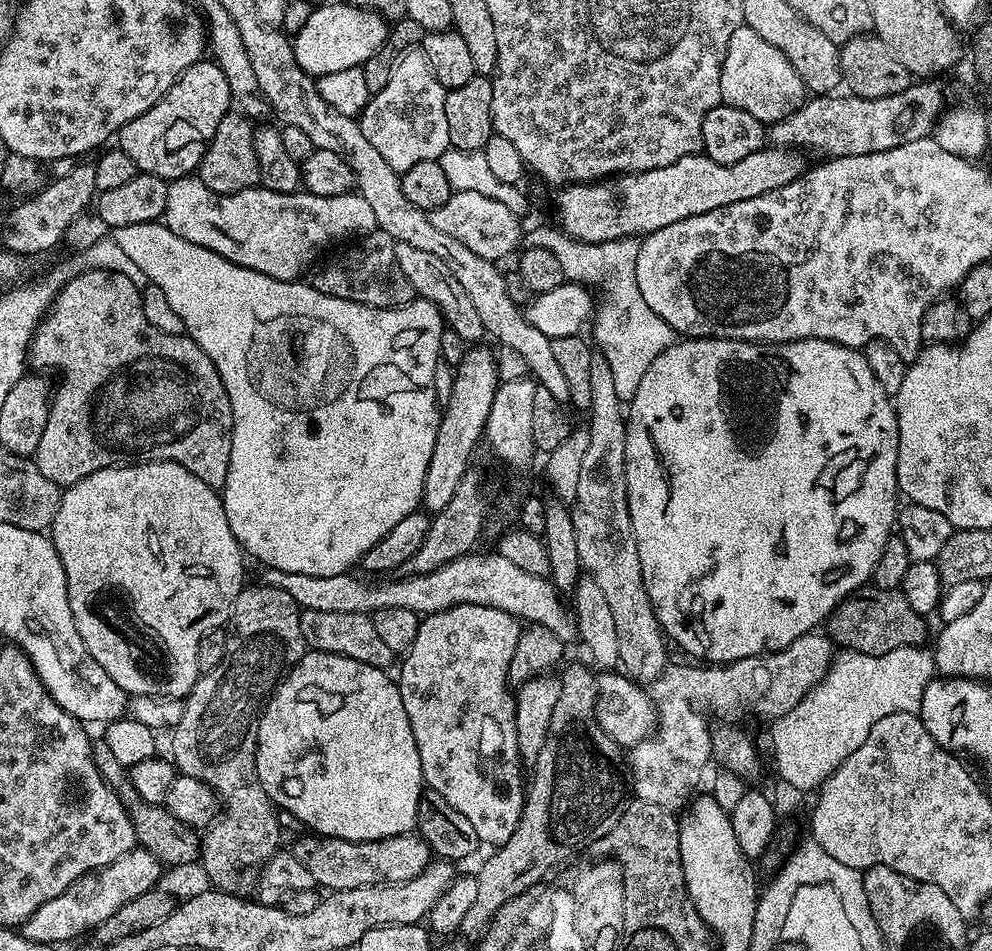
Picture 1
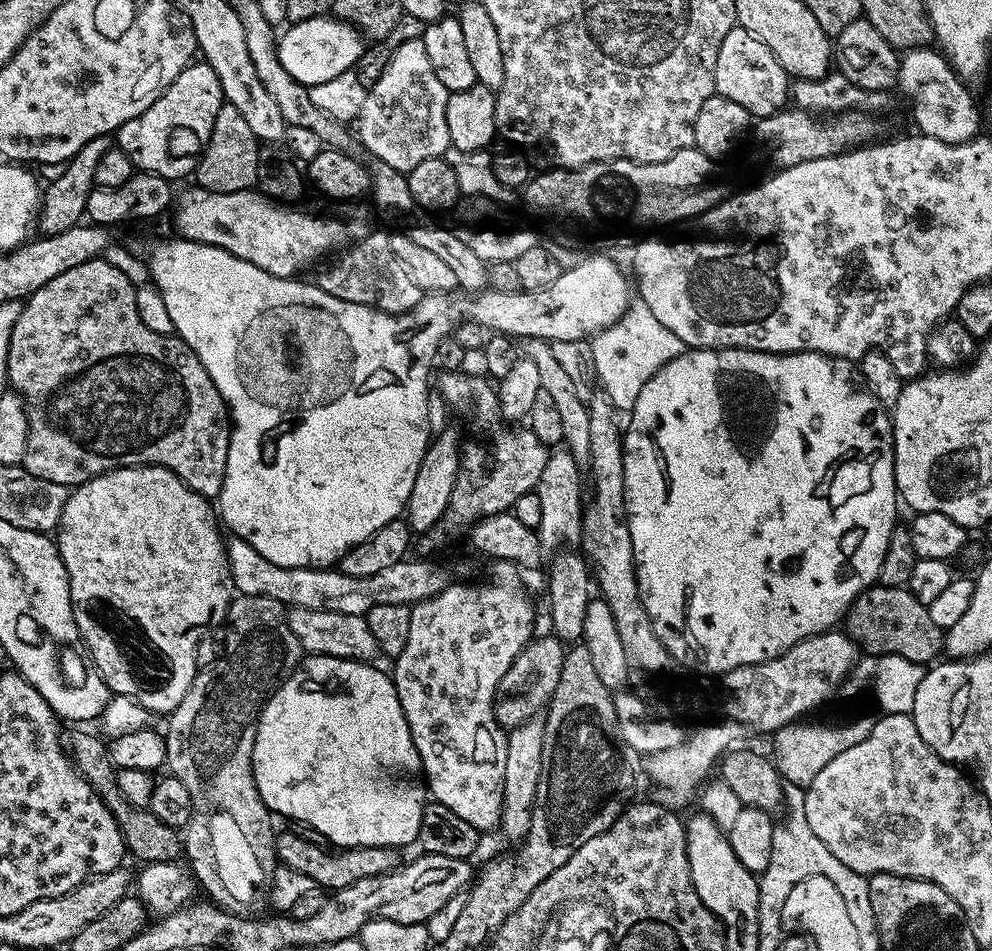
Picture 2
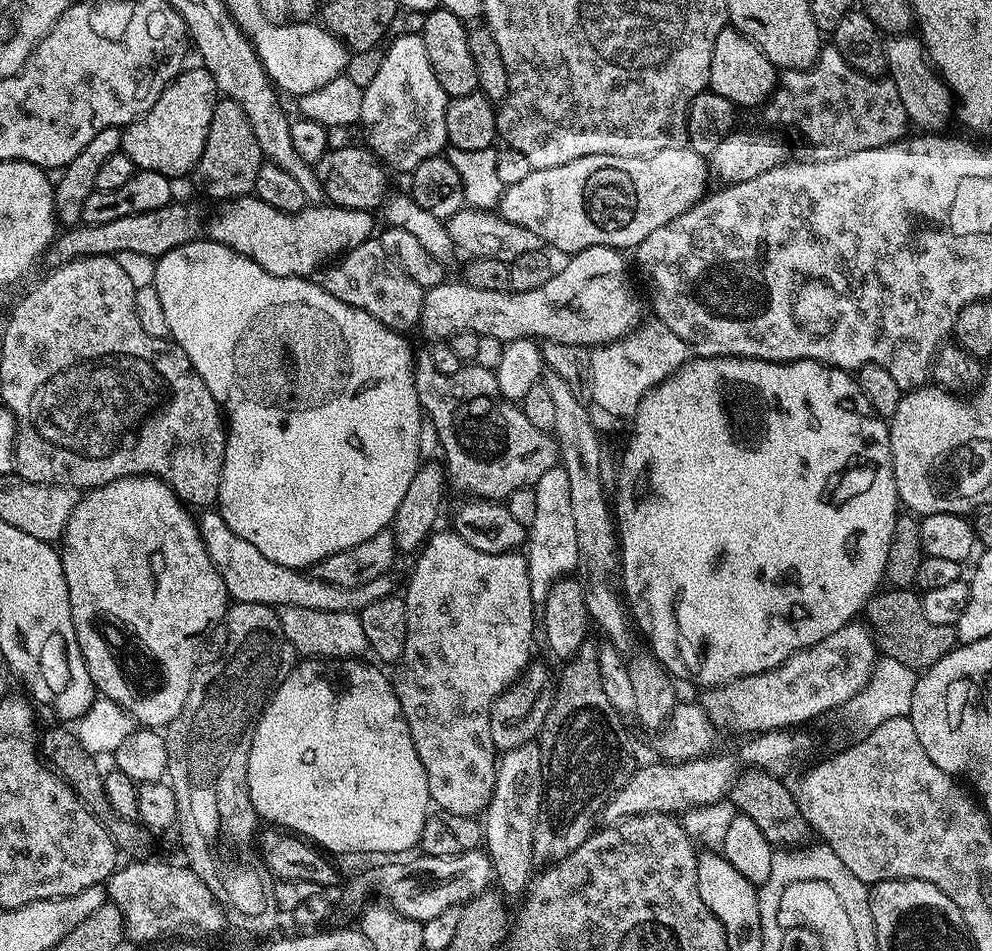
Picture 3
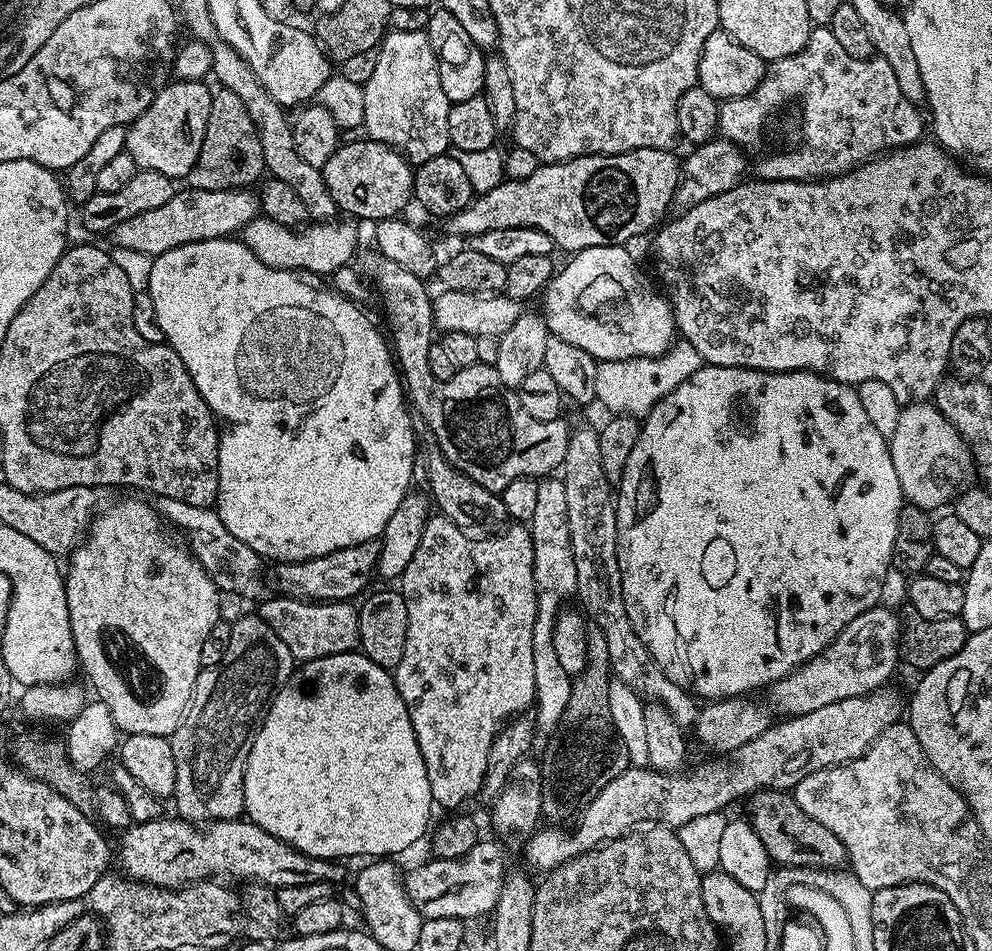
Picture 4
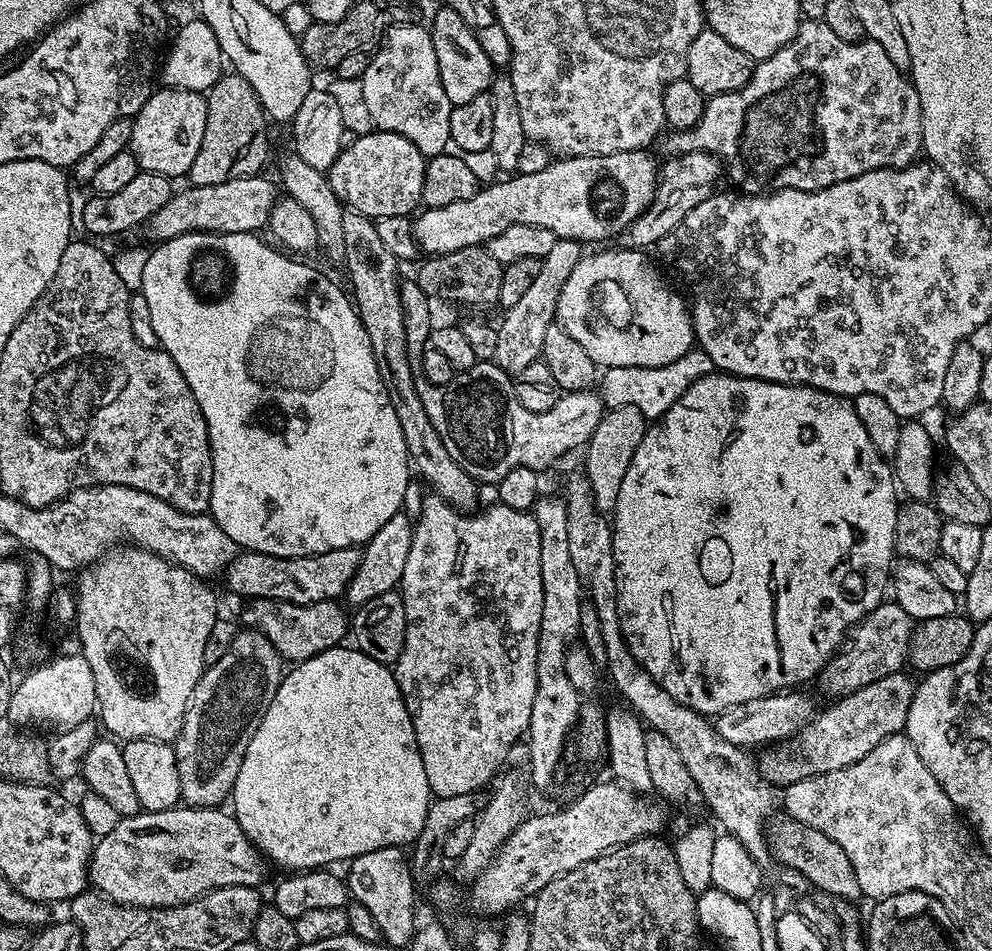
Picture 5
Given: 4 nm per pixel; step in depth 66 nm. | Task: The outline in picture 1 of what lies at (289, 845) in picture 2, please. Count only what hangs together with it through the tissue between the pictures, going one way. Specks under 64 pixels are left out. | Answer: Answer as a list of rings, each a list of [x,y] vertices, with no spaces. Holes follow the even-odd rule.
[[[304,834],[290,845],[290,851],[310,874],[314,874],[314,882],[324,890],[337,892],[338,890],[354,890],[358,886],[374,886],[375,884],[397,884],[406,882],[410,878],[418,878],[422,870],[432,863],[434,853],[428,847],[428,843],[418,834],[405,834],[402,836],[391,836],[381,840],[347,840],[346,838],[334,838],[333,836],[322,836],[319,834]]]

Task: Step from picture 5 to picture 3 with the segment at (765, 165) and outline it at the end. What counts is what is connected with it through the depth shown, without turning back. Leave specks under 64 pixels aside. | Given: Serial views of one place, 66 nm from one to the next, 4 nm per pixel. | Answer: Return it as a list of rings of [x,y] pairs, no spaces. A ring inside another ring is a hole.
[[[834,46],[821,47],[820,56],[811,68],[781,71],[776,91],[763,105],[763,112],[772,123],[769,125],[801,132],[824,154],[857,152],[893,144],[895,140],[905,139],[910,128],[906,106],[902,106],[898,86],[894,86],[891,78],[867,76],[854,70]]]

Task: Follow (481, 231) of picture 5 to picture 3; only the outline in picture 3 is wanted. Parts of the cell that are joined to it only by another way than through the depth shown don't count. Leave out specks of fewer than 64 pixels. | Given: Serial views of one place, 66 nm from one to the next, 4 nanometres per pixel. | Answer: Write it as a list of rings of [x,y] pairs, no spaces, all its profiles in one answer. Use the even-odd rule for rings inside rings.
[[[693,148],[658,150],[649,156],[611,156],[590,154],[562,166],[533,168],[522,182],[505,187],[498,205],[498,214],[514,226],[526,226],[549,249],[575,254],[590,246],[606,246],[617,250],[634,250],[658,226],[666,226],[678,214],[686,214],[700,203],[709,191],[710,169],[708,161]]]

